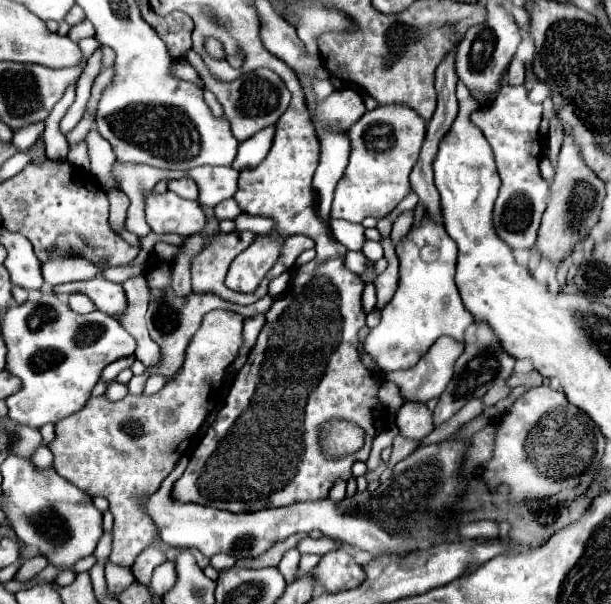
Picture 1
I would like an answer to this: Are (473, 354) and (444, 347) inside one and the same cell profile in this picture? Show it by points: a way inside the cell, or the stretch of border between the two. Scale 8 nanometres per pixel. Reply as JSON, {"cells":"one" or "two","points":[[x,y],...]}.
{"cells":"two","points":[[439,398],[449,385],[450,379],[454,376],[454,363],[462,354],[464,343]]}

